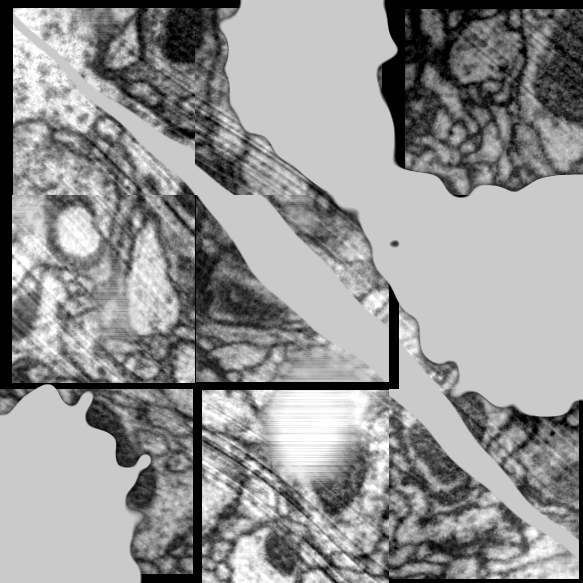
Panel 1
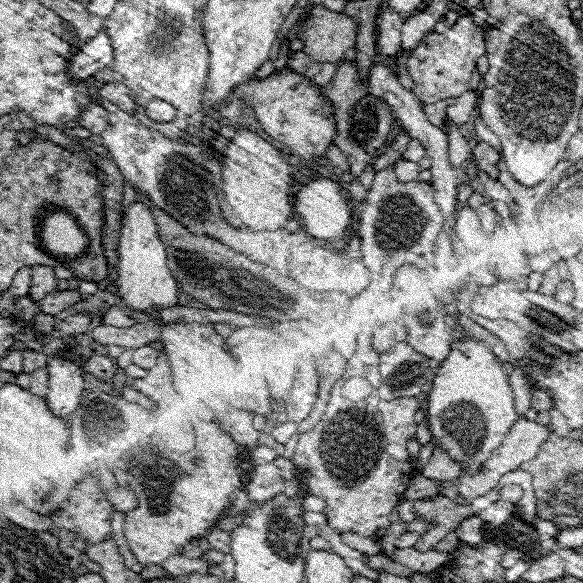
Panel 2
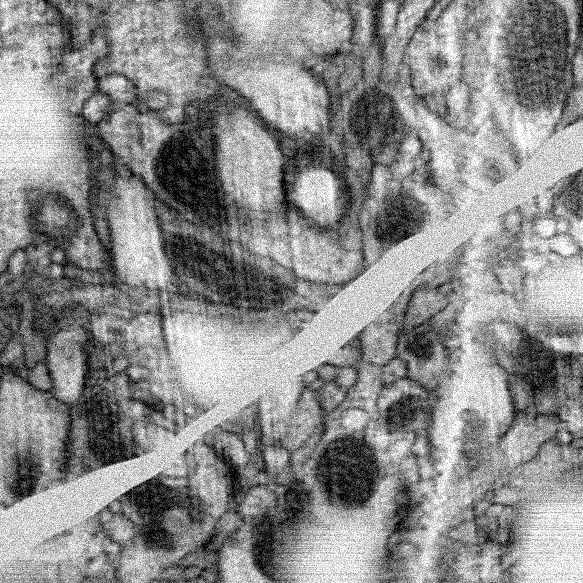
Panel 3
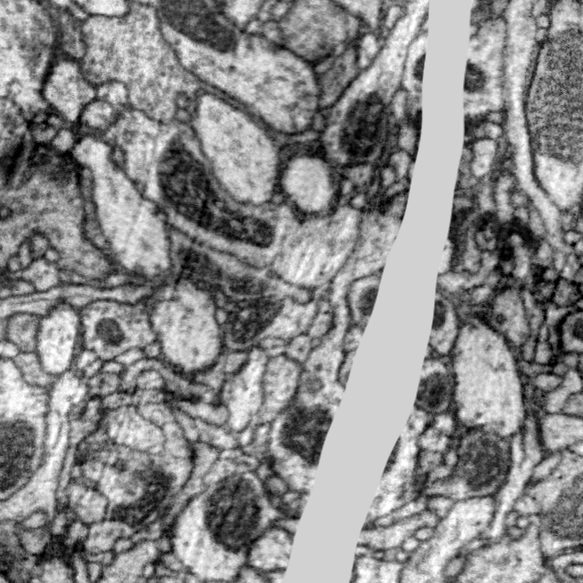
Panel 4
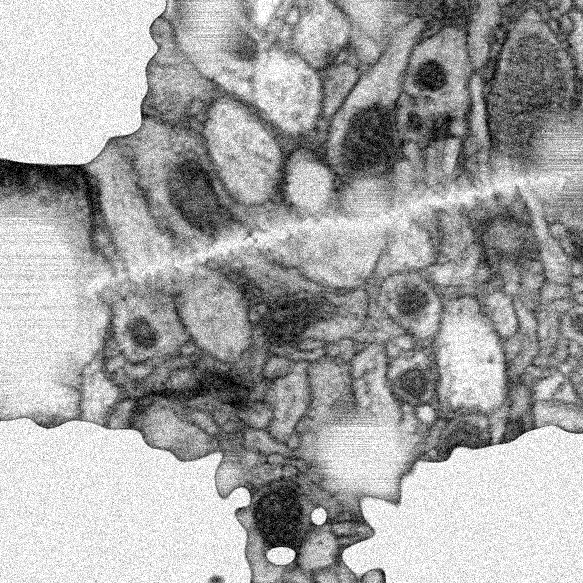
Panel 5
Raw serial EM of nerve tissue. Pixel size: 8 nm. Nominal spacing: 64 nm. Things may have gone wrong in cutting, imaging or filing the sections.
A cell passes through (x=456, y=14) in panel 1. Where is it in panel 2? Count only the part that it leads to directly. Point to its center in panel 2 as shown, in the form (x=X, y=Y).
(x=415, y=29)

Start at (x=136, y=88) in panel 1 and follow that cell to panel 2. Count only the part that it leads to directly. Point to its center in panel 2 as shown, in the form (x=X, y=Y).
(x=124, y=99)

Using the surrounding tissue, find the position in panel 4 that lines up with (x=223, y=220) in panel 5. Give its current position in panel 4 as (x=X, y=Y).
(x=220, y=211)

